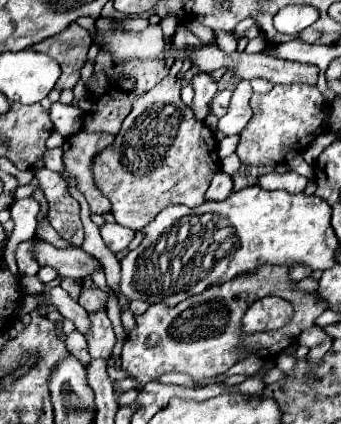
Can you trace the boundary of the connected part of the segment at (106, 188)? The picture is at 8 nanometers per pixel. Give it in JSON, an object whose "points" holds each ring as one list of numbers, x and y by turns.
{"points":[[185,59,175,61,173,67,169,69,169,75,163,81,159,81,147,93,135,97,133,109,125,117,121,131,115,135,115,141,107,149,97,153,91,161,93,179,95,179,97,189,111,201,111,213,113,213,115,221,125,227,141,229,141,227,149,225,153,221,153,217,157,217,157,213,161,213,161,209,165,209,169,205,189,205,189,207,201,205,205,201,205,191,209,189,209,181,221,169,217,145,213,145,213,143,217,143,215,133,209,127,205,133,205,123,199,121,193,115,191,107,187,107,179,97,181,81,183,81,189,65,191,63]]}

